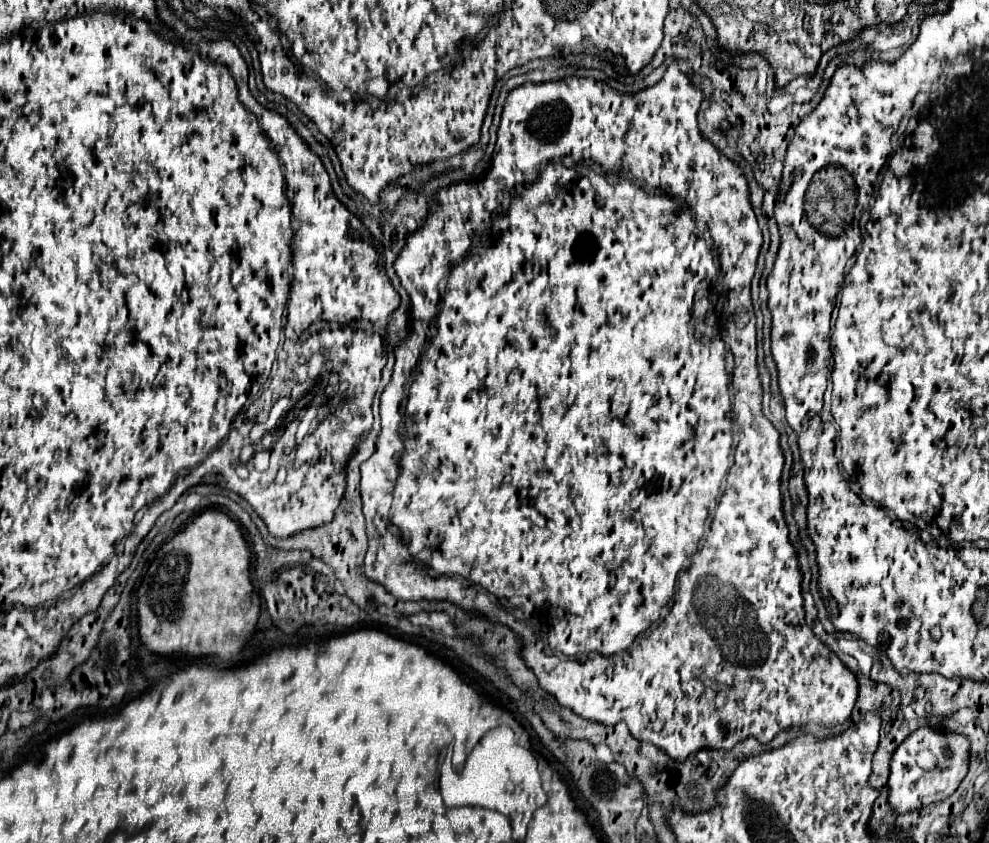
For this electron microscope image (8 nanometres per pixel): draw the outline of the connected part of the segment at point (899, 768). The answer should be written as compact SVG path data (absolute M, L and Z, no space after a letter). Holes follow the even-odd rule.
M928 726L912 732L896 750L890 760L890 778L888 778L888 804L896 814L910 814L924 806L942 802L954 794L958 784L968 772L968 740L960 734L942 734ZM918 750L930 750L936 758L934 770L924 770L918 766Z

